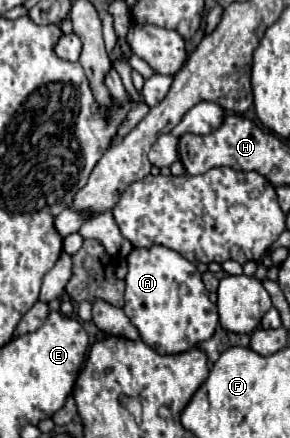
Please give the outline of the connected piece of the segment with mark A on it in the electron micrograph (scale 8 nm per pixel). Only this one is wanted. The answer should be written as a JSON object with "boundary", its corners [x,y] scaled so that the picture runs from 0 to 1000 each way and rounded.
{"boundary":[[[528,562],[500,571],[459,571],[438,584],[438,630],[431,630],[431,717],[452,731],[452,740],[479,753],[486,776],[541,799],[548,808],[617,808],[666,790],[679,790],[700,776],[721,776],[741,744],[748,744],[748,699],[721,685],[721,667],[693,644],[693,626],[645,589],[610,580],[603,571],[583,571],[569,562]]]}

